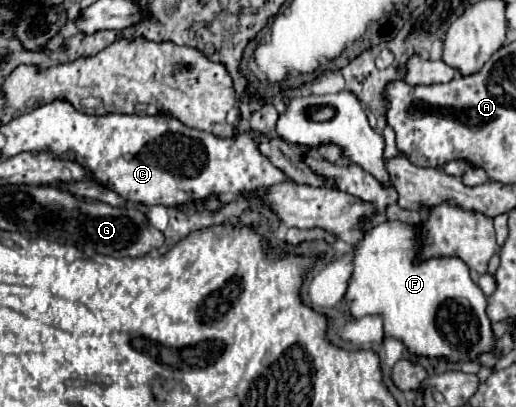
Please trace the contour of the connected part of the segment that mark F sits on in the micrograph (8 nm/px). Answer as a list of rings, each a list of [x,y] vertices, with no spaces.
[[[383,222],[375,228],[369,230],[369,234],[365,234],[365,238],[359,242],[355,254],[353,254],[353,276],[351,276],[351,282],[349,282],[349,288],[347,288],[347,294],[345,294],[345,300],[351,300],[351,316],[353,318],[361,318],[365,314],[381,314],[383,316],[383,326],[385,326],[385,338],[399,338],[405,342],[405,346],[417,354],[417,356],[445,356],[447,360],[459,360],[459,356],[467,356],[471,360],[475,360],[477,354],[483,354],[481,356],[481,362],[485,366],[493,366],[495,364],[495,358],[491,354],[491,346],[495,342],[493,334],[491,334],[491,322],[485,314],[485,294],[481,292],[481,288],[471,280],[469,276],[469,268],[467,264],[457,258],[457,256],[441,256],[441,258],[427,258],[427,260],[419,260],[419,262],[413,262],[413,244],[419,244],[419,230],[415,226],[409,226],[409,224],[403,224],[403,222]]]

